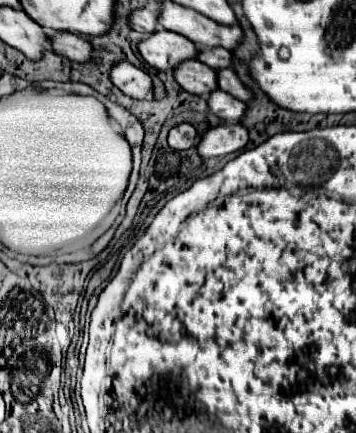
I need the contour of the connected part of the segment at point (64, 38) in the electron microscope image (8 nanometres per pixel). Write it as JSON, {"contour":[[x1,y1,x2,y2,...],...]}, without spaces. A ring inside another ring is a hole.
{"contour":[[57,32,51,38,51,50,73,62,89,62,93,54,93,44,87,38,71,32]]}

